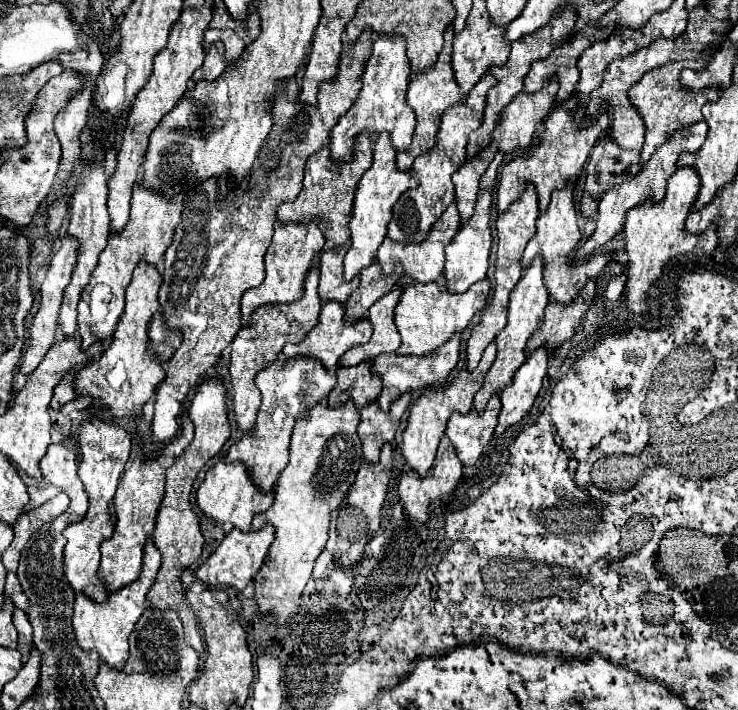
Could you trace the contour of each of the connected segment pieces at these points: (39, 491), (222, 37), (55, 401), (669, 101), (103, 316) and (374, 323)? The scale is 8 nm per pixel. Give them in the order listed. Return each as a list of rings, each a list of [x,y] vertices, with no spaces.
[[[27,485],[29,503],[23,507],[23,513],[25,513],[25,511],[31,511],[33,507],[43,505],[43,503],[49,501],[51,497],[55,497],[59,491],[61,491],[61,489],[57,489],[55,485],[47,485],[47,487],[31,487],[31,485]]]
[[[207,29],[205,31],[205,43],[213,43],[213,41],[223,41],[223,45],[225,45],[225,61],[227,63],[237,61],[246,47],[245,41],[237,31],[227,31],[227,29],[221,29],[221,31],[219,29],[217,31]]]
[[[67,375],[67,377],[55,387],[55,393],[53,393],[53,399],[51,399],[51,409],[59,411],[61,405],[65,405],[67,401],[73,401],[73,399],[75,399],[73,375]]]
[[[677,61],[677,63],[669,63],[663,67],[651,69],[649,73],[645,73],[645,77],[639,83],[635,83],[629,89],[629,101],[645,123],[645,143],[643,143],[641,161],[639,161],[641,165],[645,165],[649,161],[649,157],[655,153],[655,149],[659,145],[667,143],[675,131],[701,121],[703,119],[701,107],[707,103],[707,99],[715,101],[715,97],[719,95],[719,93],[715,93],[715,89],[703,89],[699,93],[683,91],[679,85],[679,73],[685,67],[687,67],[687,61],[681,61],[681,63]]]
[[[135,183],[133,199],[131,199],[131,217],[125,225],[123,233],[115,233],[115,237],[109,237],[107,249],[99,255],[99,265],[95,267],[89,285],[81,293],[79,301],[79,337],[81,337],[81,349],[89,349],[97,341],[111,339],[119,319],[123,317],[125,309],[125,289],[131,281],[133,269],[139,265],[139,261],[145,261],[147,265],[157,267],[171,245],[175,237],[175,227],[181,221],[181,195],[169,203],[161,195],[153,193],[151,189],[145,189],[143,183]]]
[[[395,287],[391,293],[381,297],[377,303],[371,305],[367,313],[367,321],[373,327],[371,341],[367,345],[357,345],[355,349],[349,349],[341,361],[339,367],[353,367],[363,361],[375,361],[381,353],[395,353],[401,345],[401,337],[395,329],[393,321],[393,309],[401,297],[401,289]]]

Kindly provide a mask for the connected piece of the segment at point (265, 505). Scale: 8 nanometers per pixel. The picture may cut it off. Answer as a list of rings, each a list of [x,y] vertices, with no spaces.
[[[219,461],[215,467],[211,467],[205,473],[205,481],[197,489],[197,505],[201,513],[217,523],[231,523],[235,529],[249,531],[251,529],[251,519],[267,511],[273,503],[273,491],[271,493],[259,493],[259,489],[253,489],[251,477],[247,477],[247,467],[237,465],[237,463],[225,463]]]

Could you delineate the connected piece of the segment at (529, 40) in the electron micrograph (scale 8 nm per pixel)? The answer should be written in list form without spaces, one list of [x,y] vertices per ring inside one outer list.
[[[555,21],[555,25],[547,25],[547,29],[539,29],[539,33],[531,33],[531,37],[523,37],[523,41],[515,41],[515,45],[511,45],[511,55],[507,59],[507,63],[503,67],[495,67],[491,69],[489,73],[497,79],[497,85],[489,89],[487,93],[487,107],[485,107],[485,117],[483,117],[483,123],[477,131],[471,133],[469,137],[469,145],[467,145],[467,159],[473,159],[477,157],[477,153],[483,149],[483,145],[489,145],[491,139],[493,139],[493,131],[499,123],[499,115],[501,111],[513,101],[513,97],[517,93],[521,93],[523,89],[523,77],[529,73],[531,65],[535,61],[541,61],[541,59],[547,59],[549,53],[559,47],[565,37],[569,37],[573,33],[573,27],[575,27],[575,21]]]

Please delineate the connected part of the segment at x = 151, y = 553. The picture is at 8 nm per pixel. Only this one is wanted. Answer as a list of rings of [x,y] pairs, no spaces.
[[[149,541],[147,549],[145,549],[145,563],[143,563],[143,573],[139,575],[137,581],[133,581],[131,585],[115,591],[109,595],[105,605],[95,605],[93,601],[87,601],[87,597],[77,597],[75,599],[75,607],[73,607],[73,633],[77,639],[77,645],[91,653],[99,653],[99,659],[109,665],[111,669],[121,669],[129,657],[129,645],[127,639],[135,627],[135,623],[139,621],[141,613],[145,611],[145,597],[147,591],[153,587],[157,571],[161,565],[161,557],[159,551],[155,549],[153,541]]]

